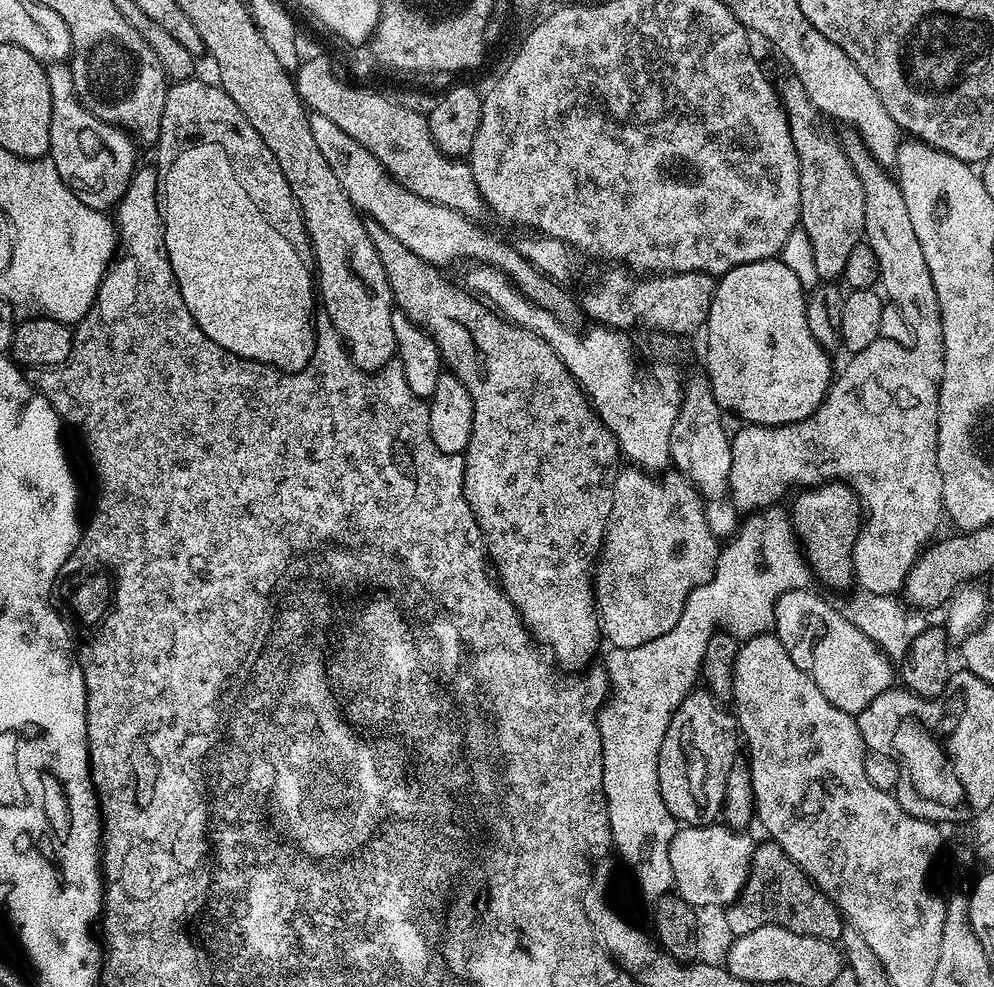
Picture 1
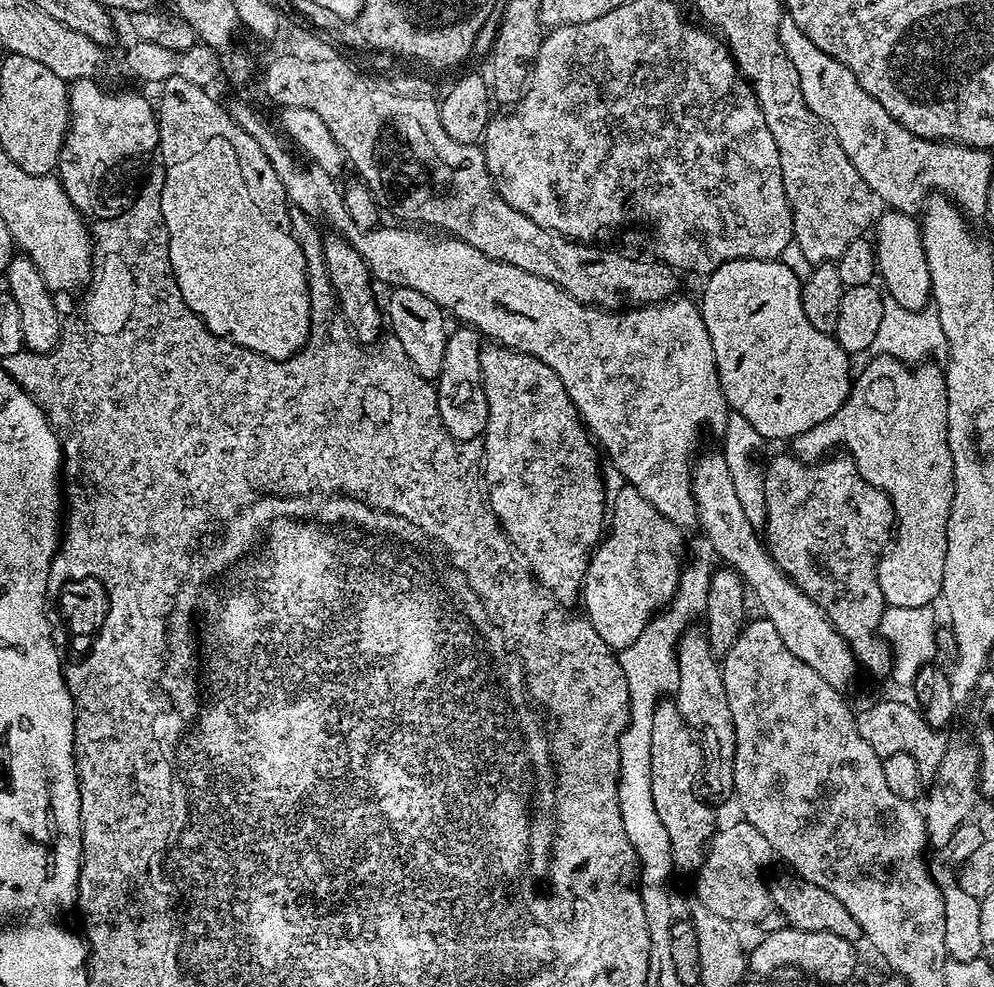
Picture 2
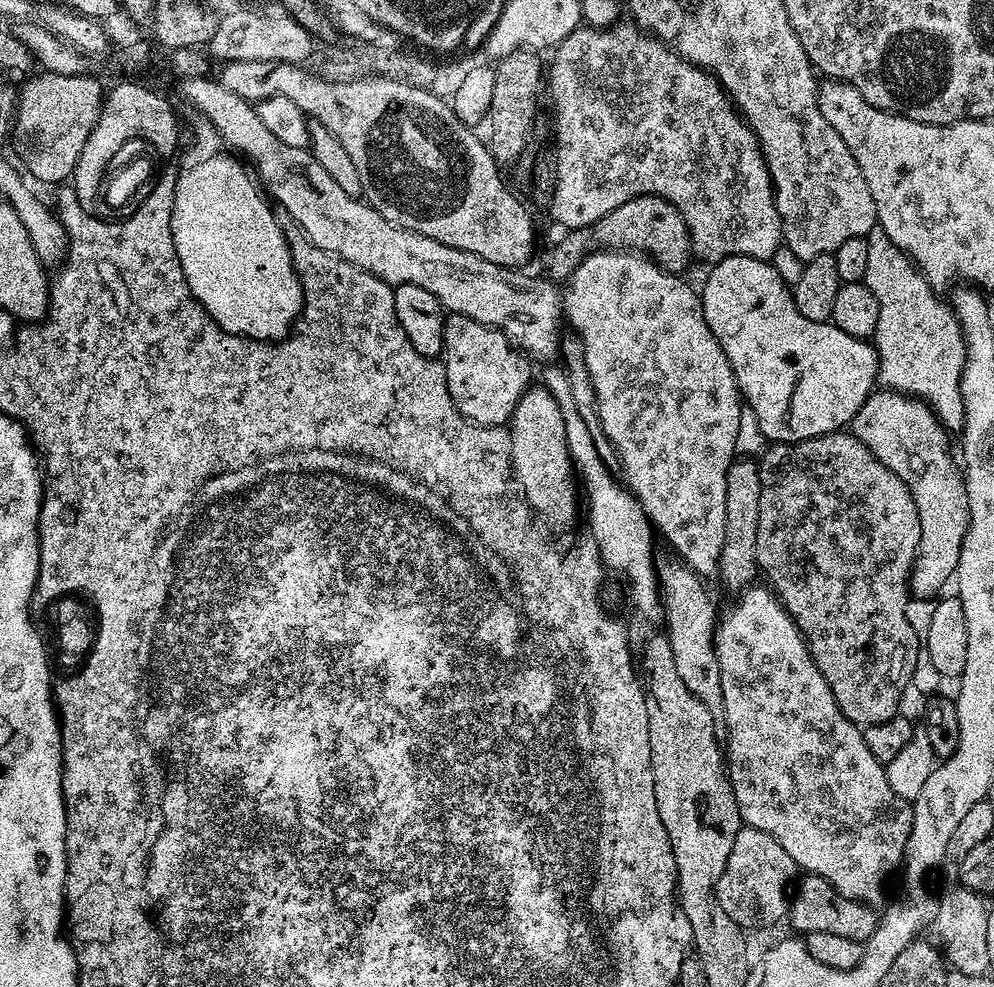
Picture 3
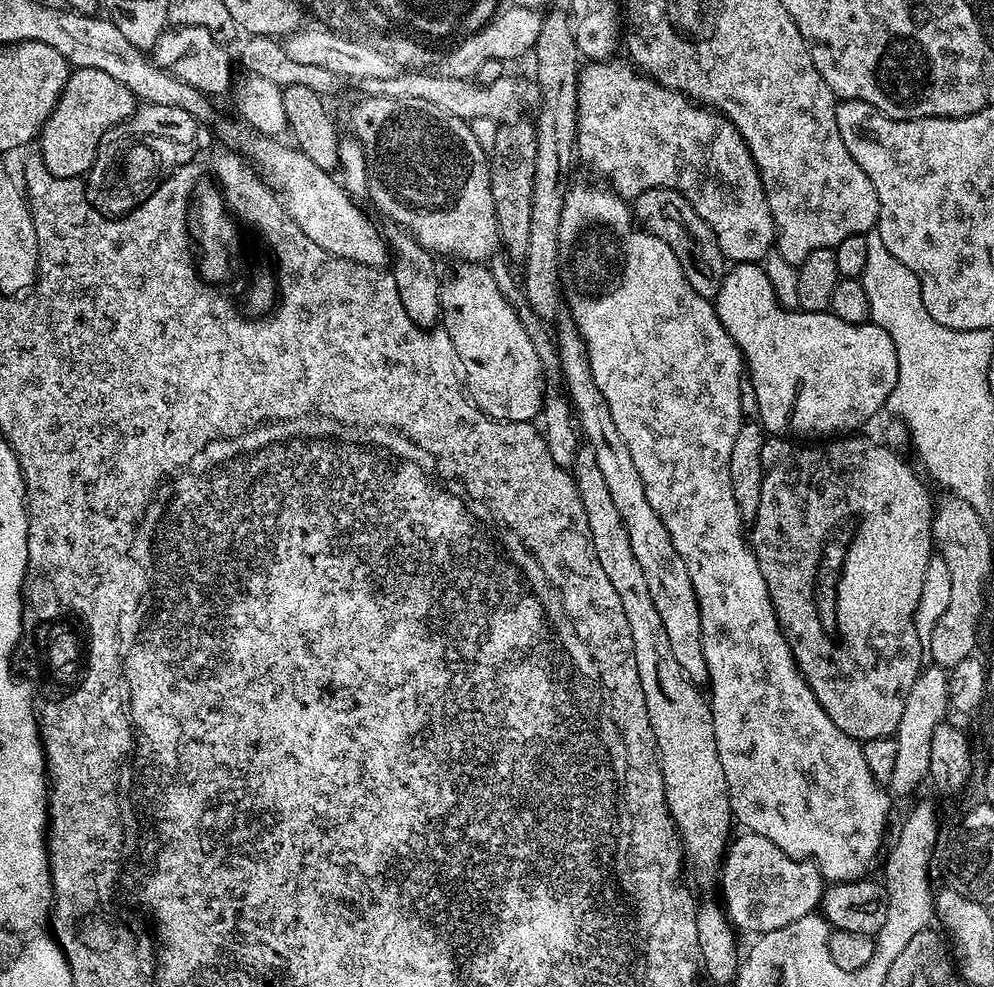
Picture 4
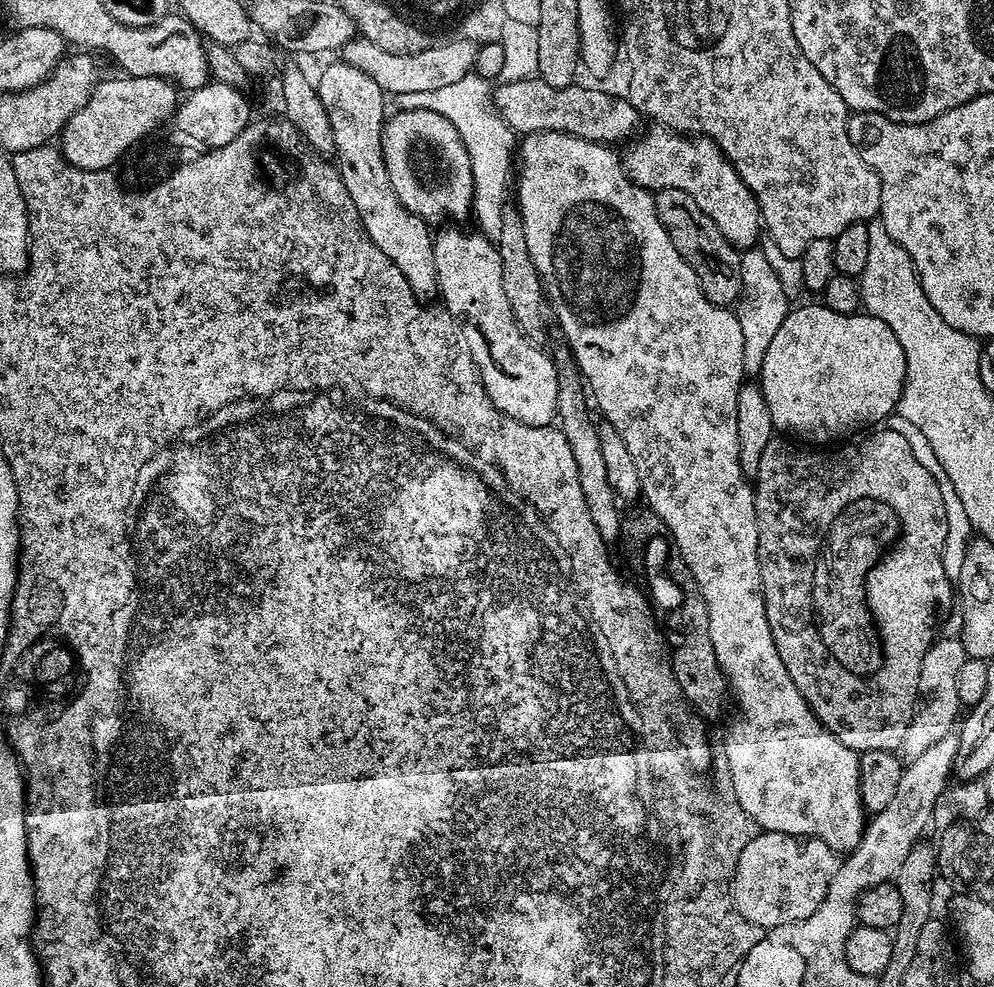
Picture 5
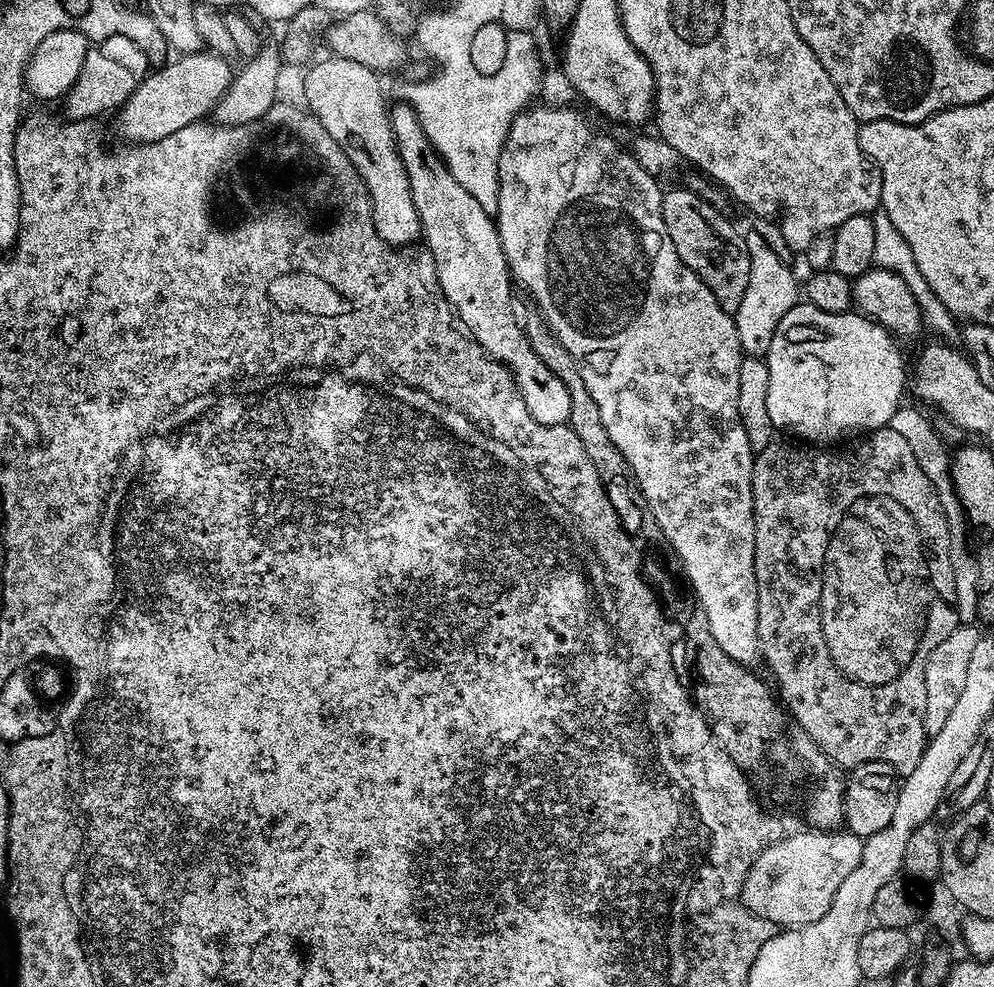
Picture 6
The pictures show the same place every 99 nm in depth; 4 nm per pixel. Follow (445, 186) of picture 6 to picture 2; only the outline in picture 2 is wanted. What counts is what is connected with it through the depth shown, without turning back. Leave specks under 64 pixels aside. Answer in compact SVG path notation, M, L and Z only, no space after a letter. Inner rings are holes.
M456 326L448 333L446 354L442 358L442 370L436 377L436 397L438 398L438 414L442 418L442 426L456 440L479 441L484 435L484 427L488 425L488 403L484 393L484 379L480 369L480 349L482 337L474 328Z

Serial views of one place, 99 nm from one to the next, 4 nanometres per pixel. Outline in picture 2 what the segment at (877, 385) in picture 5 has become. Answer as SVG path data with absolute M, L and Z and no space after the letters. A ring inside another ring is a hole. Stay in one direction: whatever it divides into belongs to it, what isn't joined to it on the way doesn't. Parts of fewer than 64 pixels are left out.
M779 259L728 260L722 266L718 266L718 270L707 273L705 280L708 281L704 284L704 293L701 294L700 300L698 299L698 307L700 317L706 322L710 342L714 346L714 358L718 366L720 389L731 411L742 414L742 418L746 418L746 422L750 422L750 426L754 426L754 430L758 430L758 434L765 441L784 440L784 442L791 442L798 434L806 434L806 430L826 422L826 418L830 418L840 409L842 402L846 402L848 391L851 390L854 379L854 368L848 365L849 353L842 350L842 346L836 341L835 335L818 330L812 325L810 318L806 318L806 314L802 310L802 298L800 297L802 282L794 274L794 270L790 270L790 266L786 266Z

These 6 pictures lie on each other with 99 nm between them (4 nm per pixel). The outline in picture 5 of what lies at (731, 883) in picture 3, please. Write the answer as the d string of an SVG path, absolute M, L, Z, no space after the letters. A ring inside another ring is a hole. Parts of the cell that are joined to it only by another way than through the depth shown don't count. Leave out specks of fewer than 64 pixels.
M757 831L746 850L742 850L738 866L732 875L732 905L736 907L738 914L742 914L742 918L746 918L746 922L754 922L754 926L765 930L810 918L810 914L814 914L814 910L822 906L826 890L830 890L830 878L834 878L841 861L837 852L821 840L799 840L795 836L777 832Z

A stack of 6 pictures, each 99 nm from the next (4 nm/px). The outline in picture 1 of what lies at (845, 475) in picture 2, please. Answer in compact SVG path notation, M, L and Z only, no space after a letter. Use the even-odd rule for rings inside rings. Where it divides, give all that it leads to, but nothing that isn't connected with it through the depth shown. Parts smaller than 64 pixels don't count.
M829 482L797 491L791 500L792 531L796 533L796 539L813 577L817 581L821 580L828 588L851 589L852 575L856 572L852 551L855 550L856 539L860 536L860 512L862 516L862 505L856 493L846 484Z

